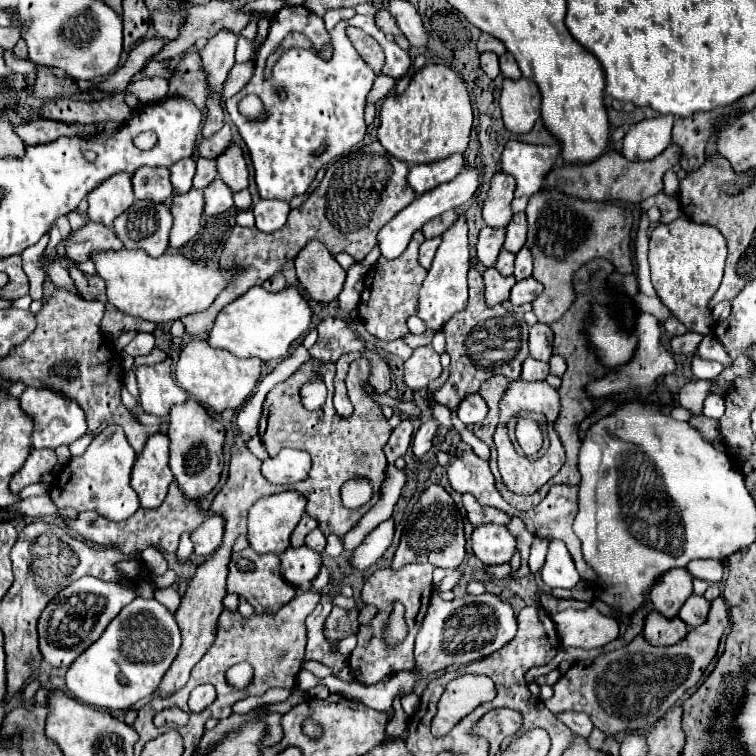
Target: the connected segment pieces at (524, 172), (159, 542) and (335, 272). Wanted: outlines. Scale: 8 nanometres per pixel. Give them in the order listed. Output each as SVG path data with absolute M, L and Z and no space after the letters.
M509 140L505 144L501 168L517 180L515 196L533 196L541 188L545 174L559 160L559 150L559 144L535 146L517 140Z
M173 480L173 484L169 486L167 498L163 500L163 504L159 508L155 508L155 510L139 508L131 518L127 518L123 522L107 520L97 512L79 512L77 518L73 518L73 520L67 520L59 514L55 514L55 518L59 518L79 538L95 542L95 544L103 544L103 546L115 546L125 554L133 554L133 552L141 554L145 548L151 548L151 546L163 550L165 554L173 554L179 546L181 534L183 532L193 532L197 526L201 526L207 520L205 510L201 508L201 500L189 500L181 492L177 480Z
M309 242L295 258L297 280L311 300L331 302L343 288L345 270L321 242Z

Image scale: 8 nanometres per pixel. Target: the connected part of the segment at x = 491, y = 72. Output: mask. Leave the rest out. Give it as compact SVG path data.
M483 52L481 54L481 70L491 78L495 80L499 76L499 58L493 54L493 52Z

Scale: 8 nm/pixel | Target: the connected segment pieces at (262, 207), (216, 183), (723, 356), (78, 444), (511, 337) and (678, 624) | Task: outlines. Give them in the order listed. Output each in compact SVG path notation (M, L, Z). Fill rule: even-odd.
M261 200L259 204L253 206L253 214L255 214L255 226L261 232L273 232L279 230L285 222L287 222L287 214L289 214L289 202L281 202L281 200Z
M215 178L205 188L205 214L215 216L215 214L221 214L221 212L227 212L231 206L233 206L231 188L221 178Z
M713 332L705 335L698 347L698 355L706 360L716 360L724 367L730 366L733 359L725 352L719 339Z
M87 430L87 432L85 432L85 438L79 438L79 440L75 440L75 442L69 446L71 456L79 456L79 454L83 454L85 448L87 448L87 444L89 444L91 440L93 440L93 434Z
M471 268L469 270L469 304L457 316L451 316L443 328L447 338L447 354L451 356L449 364L449 378L447 382L435 390L429 398L429 406L445 404L449 408L457 408L457 404L467 396L479 392L479 384L493 374L503 374L509 380L517 380L521 372L523 360L529 356L527 350L527 334L529 326L525 320L517 320L509 310L501 304L489 308L483 298L483 278L481 274Z
M651 612L645 618L643 636L653 646L671 646L671 644L677 644L679 640L685 638L685 634L687 634L687 624L679 616L667 620L659 612Z

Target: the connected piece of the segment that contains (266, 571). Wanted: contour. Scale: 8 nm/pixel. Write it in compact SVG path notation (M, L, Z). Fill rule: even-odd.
M245 548L241 552L233 552L227 576L227 592L243 596L259 614L279 610L281 604L289 602L295 596L295 588L281 580L279 574L279 556L277 554L257 554L253 548Z

